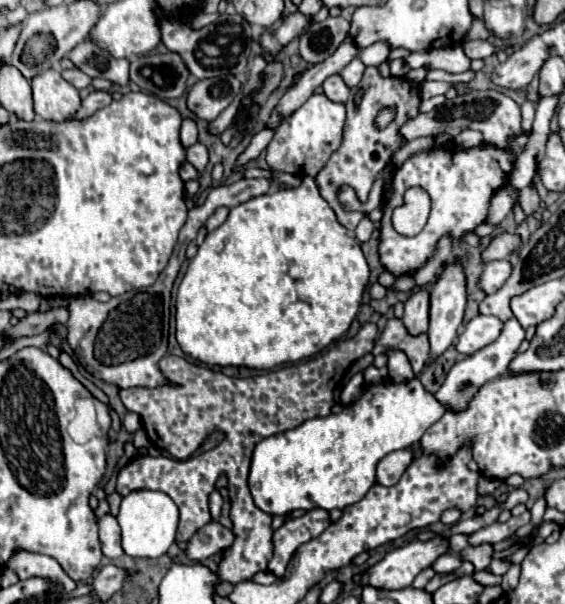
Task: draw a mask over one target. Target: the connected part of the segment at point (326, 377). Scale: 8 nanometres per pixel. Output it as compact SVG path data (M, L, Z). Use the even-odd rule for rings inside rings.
M366 323L366 325L362 325L362 327L360 327L360 331L358 331L352 339L338 341L330 351L320 353L318 357L314 357L314 359L310 359L310 361L306 361L306 363L290 365L290 367L282 367L282 369L270 371L270 373L266 373L266 375L258 375L260 379L258 379L258 377L248 377L248 379L234 379L234 377L230 377L230 379L228 379L224 373L212 371L212 369L208 369L208 367L192 365L192 363L188 363L186 359L182 361L180 357L174 357L174 355L166 355L166 357L164 357L164 361L160 361L160 369L162 369L164 377L170 381L170 385L156 387L156 389L146 389L146 387L122 389L122 391L120 391L120 397L122 397L122 403L126 405L126 409L128 409L128 411L134 411L134 413L138 413L138 415L142 417L144 431L146 431L146 435L150 437L150 441L152 441L156 447L160 447L160 449L168 451L168 453L170 453L172 457L176 457L176 459L172 459L172 457L164 457L164 455L160 455L160 457L150 457L150 455L140 455L140 457L136 457L134 461L130 461L130 463L120 471L120 475L118 475L118 483L116 483L116 491L118 491L122 497L124 497L124 495L128 495L130 491L136 491L136 489L152 489L152 491L162 491L162 493L170 495L170 499L176 503L176 507L178 507L178 511L180 511L180 523L178 523L176 541L178 541L178 543L186 543L186 541L190 541L190 537L192 537L192 535L194 535L202 525L206 525L206 523L208 523L208 515L210 515L210 509L208 509L208 495L214 491L214 483L216 483L216 479L218 479L220 475L226 475L228 479L227 488L230 500L230 517L232 517L232 531L235 534L235 540L232 547L230 547L230 549L226 549L226 553L224 553L224 561L220 563L218 575L220 575L222 579L230 579L230 577L232 577L232 585L238 585L238 583L242 583L242 581L250 579L256 571L264 571L264 569L266 569L266 565L268 565L268 561L270 561L270 557L272 557L272 553L274 553L274 545L272 545L272 535L274 535L274 531L272 531L272 515L270 515L270 513L262 513L262 509L258 509L258 507L254 505L252 495L250 495L250 489L248 489L248 471L250 471L250 459L252 459L254 445L256 445L258 441L262 441L264 437L268 437L268 435L276 435L276 433L282 433L282 431L288 431L288 429L296 429L298 425L302 425L304 421L308 421L308 419L312 419L312 417L324 417L324 415L330 415L330 409L332 409L332 397L334 397L332 389L336 387L336 381L338 381L336 371L346 371L346 369L352 365L352 361L356 361L356 359L360 359L362 355L370 353L370 351L374 349L374 341L376 341L376 325L374 325L374 323ZM214 431L234 433L234 435L232 435L232 437L226 437L218 447L214 447L214 449L210 449L210 451L206 451L206 453L200 453L200 455L196 455L196 457L190 457L192 453L196 453L196 449L198 449L198 447L200 447L200 443L206 439L206 435L210 435L210 433L214 433Z

